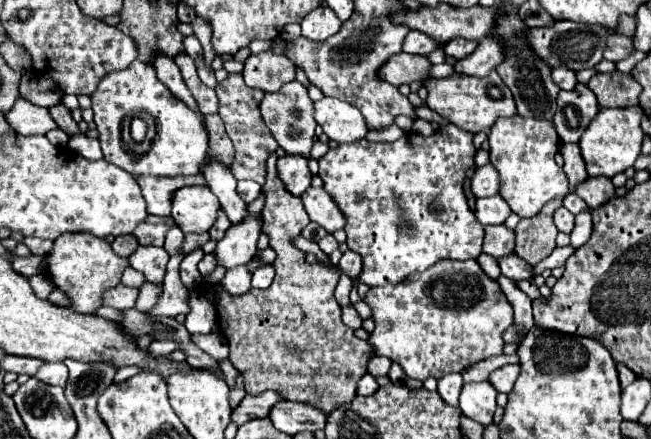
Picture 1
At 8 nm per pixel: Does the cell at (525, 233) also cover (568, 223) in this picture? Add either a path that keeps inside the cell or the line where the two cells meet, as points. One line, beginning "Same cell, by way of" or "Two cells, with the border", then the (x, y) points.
Two cells, with the border (559, 232), (553, 220), (553, 214), (556, 212), (556, 209), (559, 209), (561, 206), (563, 206)

